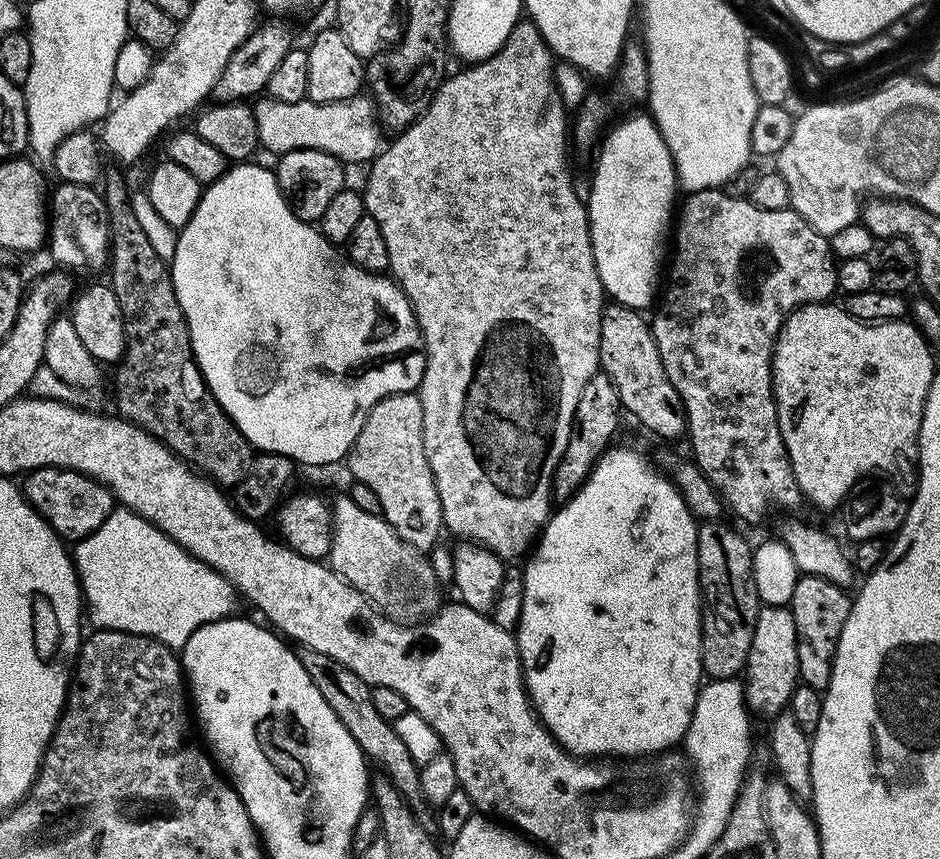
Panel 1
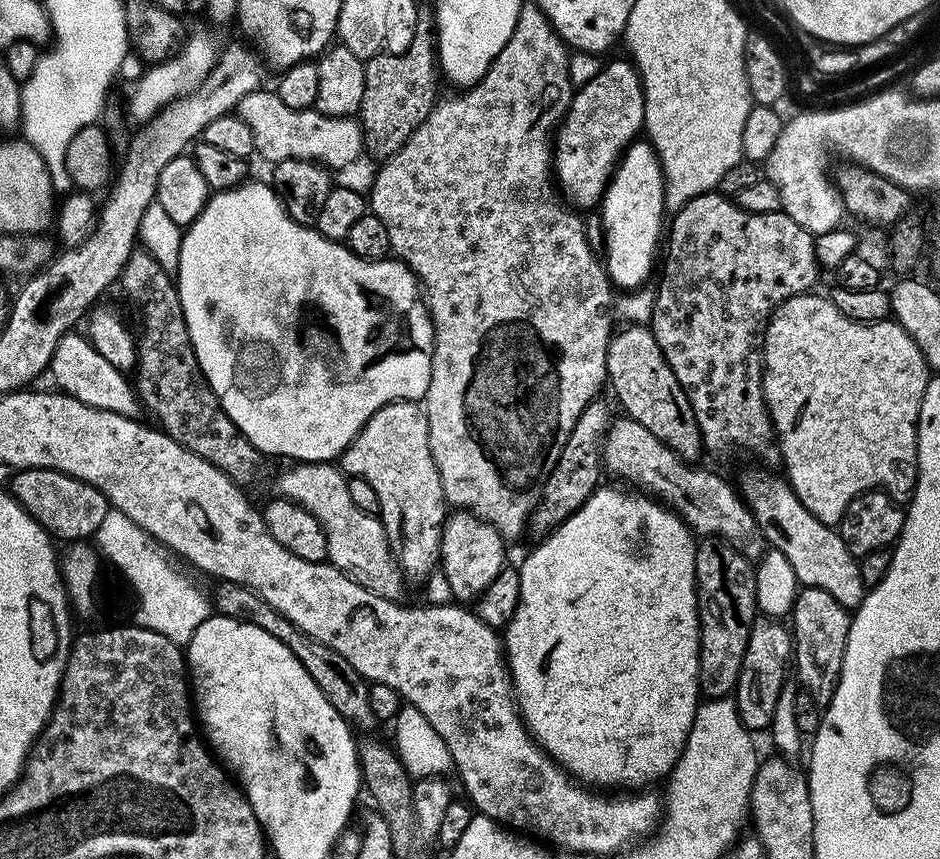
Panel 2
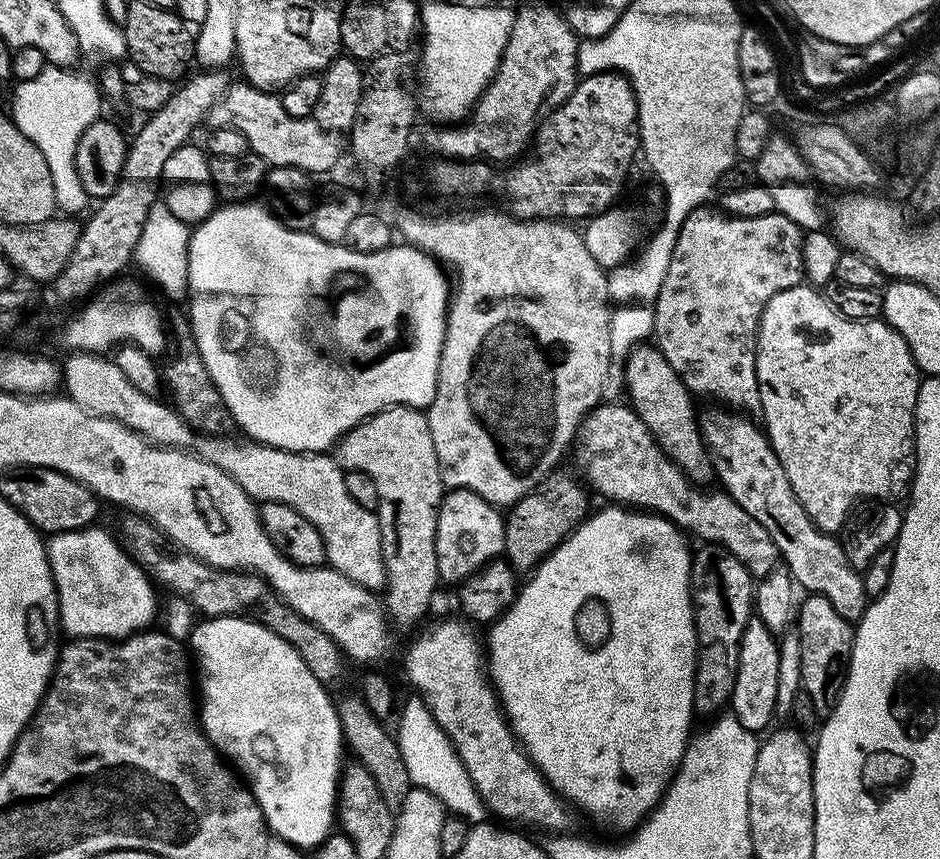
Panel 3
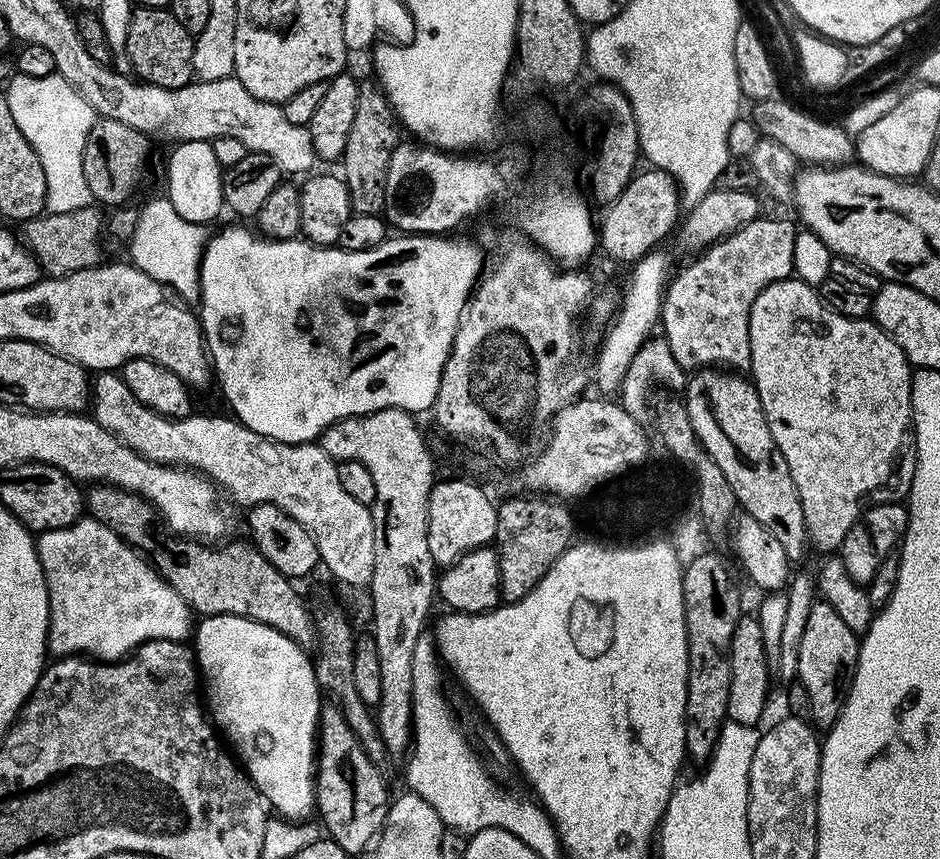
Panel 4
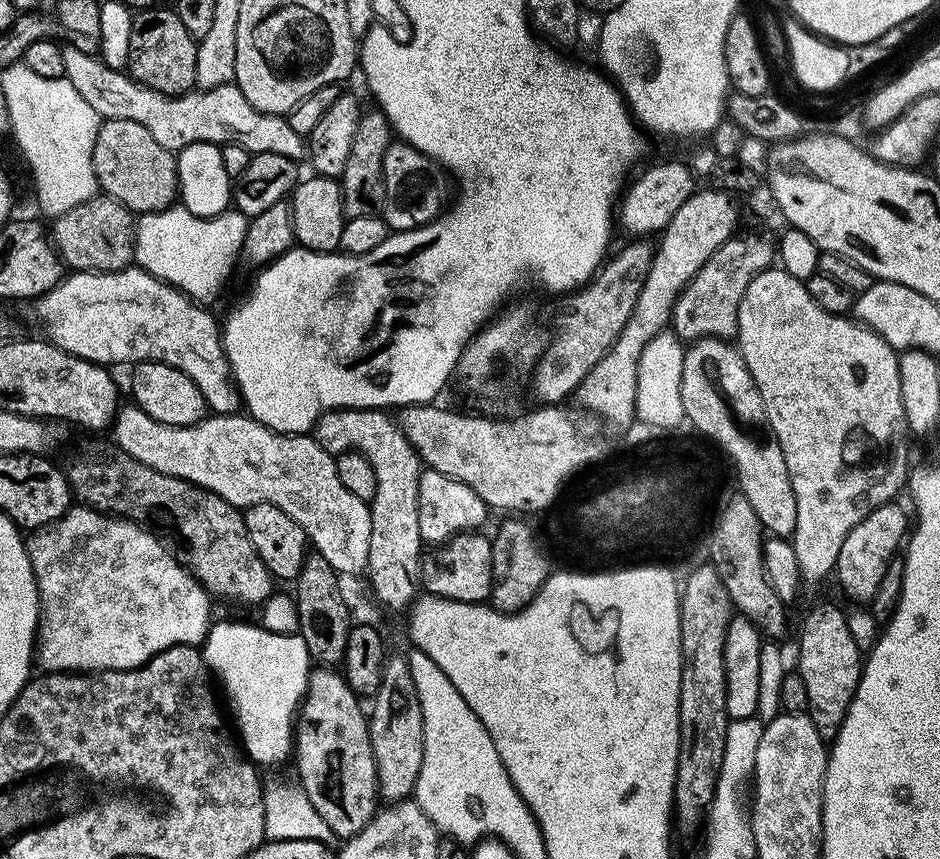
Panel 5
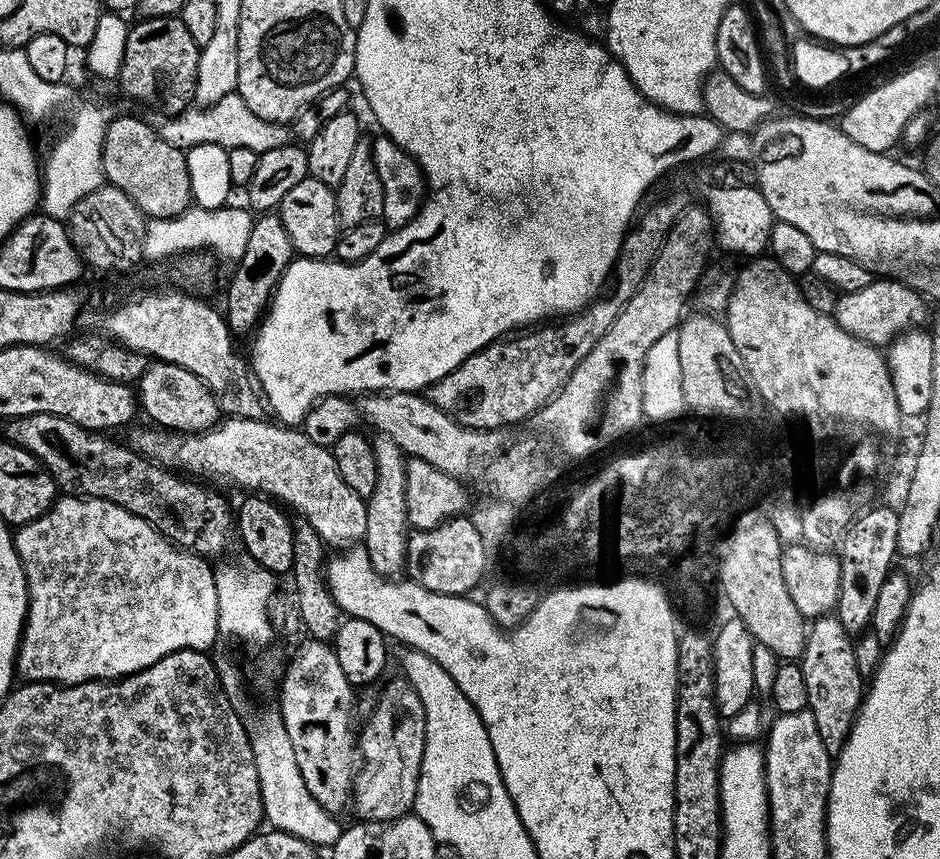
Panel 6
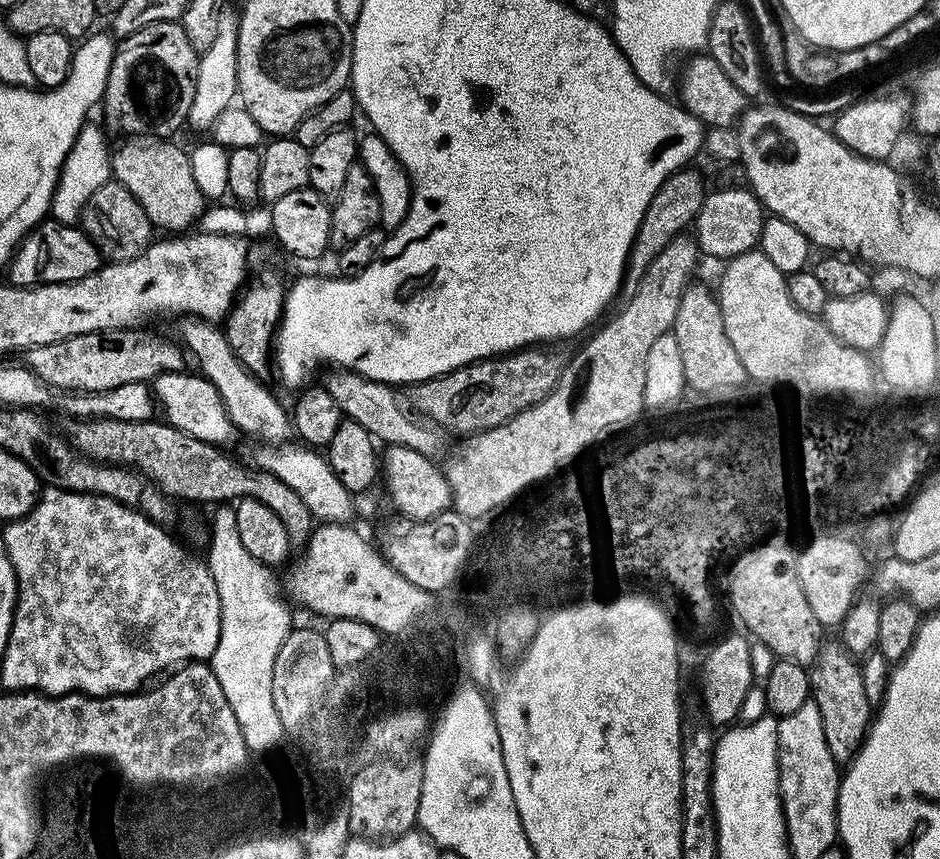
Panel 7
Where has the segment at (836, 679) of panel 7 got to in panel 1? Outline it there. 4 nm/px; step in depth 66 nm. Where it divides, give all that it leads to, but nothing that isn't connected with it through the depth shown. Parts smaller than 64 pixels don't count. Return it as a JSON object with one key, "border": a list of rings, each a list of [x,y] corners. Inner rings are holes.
{"border":[[[801,575],[794,586],[790,603],[794,614],[794,626],[798,630],[798,670],[802,683],[811,688],[827,689],[838,642],[842,638],[842,626],[850,618],[853,597],[845,589],[827,581],[824,577]]]}

